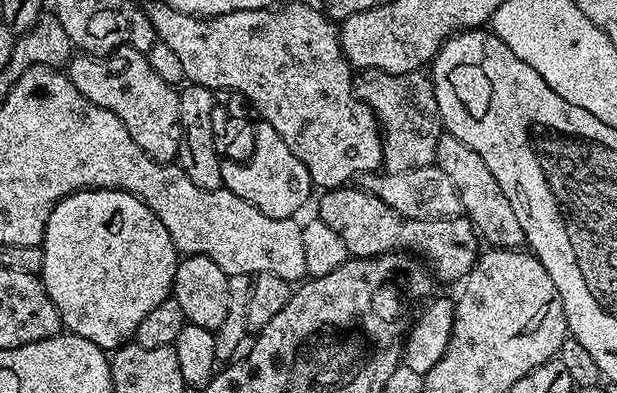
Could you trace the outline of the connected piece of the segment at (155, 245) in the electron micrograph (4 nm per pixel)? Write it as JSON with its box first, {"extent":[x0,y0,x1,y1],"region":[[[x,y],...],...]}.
{"extent":[39,189,178,351],"region":[[[83,189],[77,193],[71,193],[68,197],[63,197],[54,207],[54,211],[46,223],[42,248],[44,262],[39,276],[43,280],[44,289],[50,295],[54,307],[58,307],[61,326],[69,333],[82,335],[82,339],[90,339],[90,343],[98,343],[98,347],[102,350],[115,351],[121,345],[129,344],[135,338],[138,323],[142,323],[142,319],[146,319],[146,315],[150,315],[150,311],[154,311],[154,307],[158,307],[158,303],[172,297],[172,284],[176,274],[178,254],[170,239],[170,231],[166,231],[166,227],[162,227],[162,219],[158,219],[158,215],[154,215],[154,211],[150,211],[150,207],[146,207],[146,203],[142,203],[137,197],[121,189]]]}

